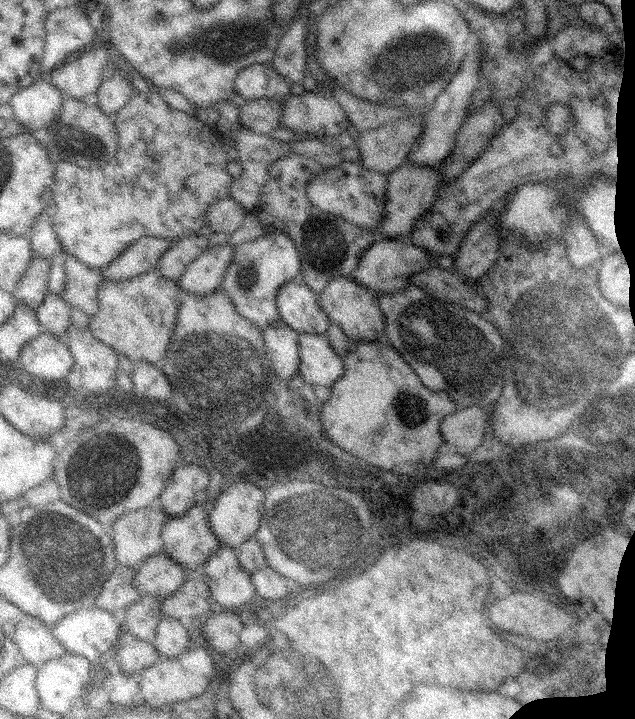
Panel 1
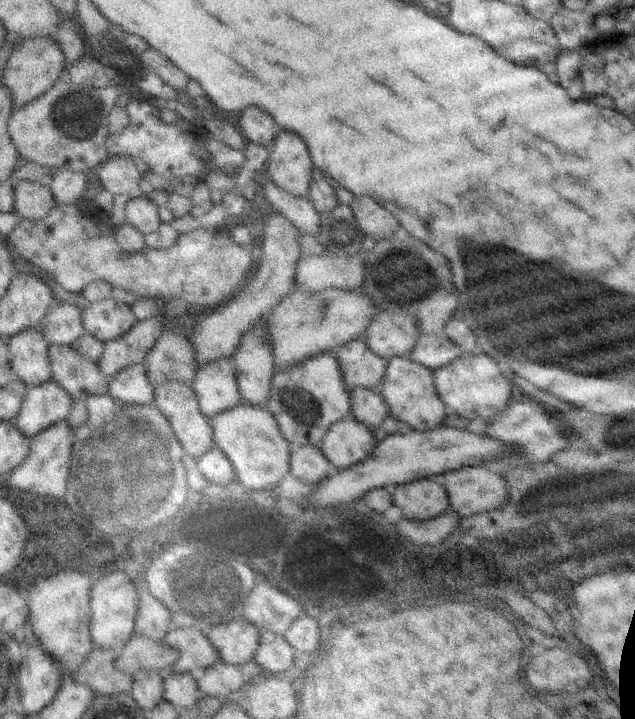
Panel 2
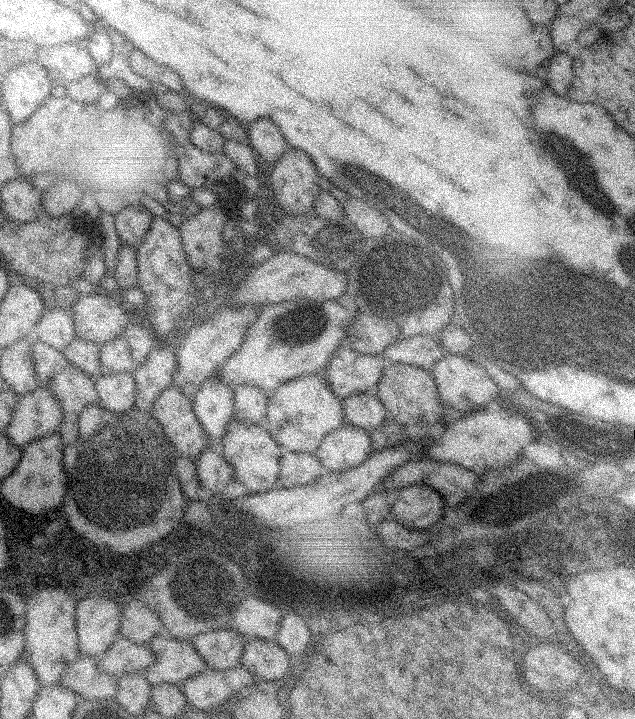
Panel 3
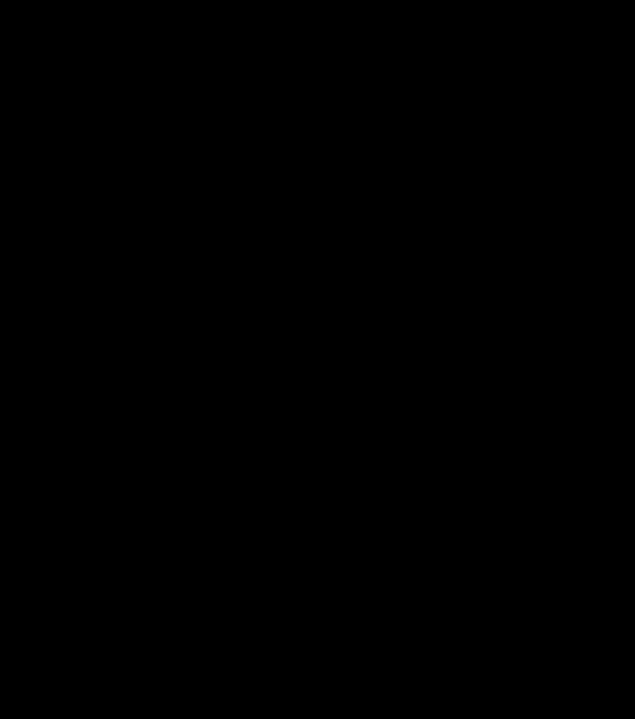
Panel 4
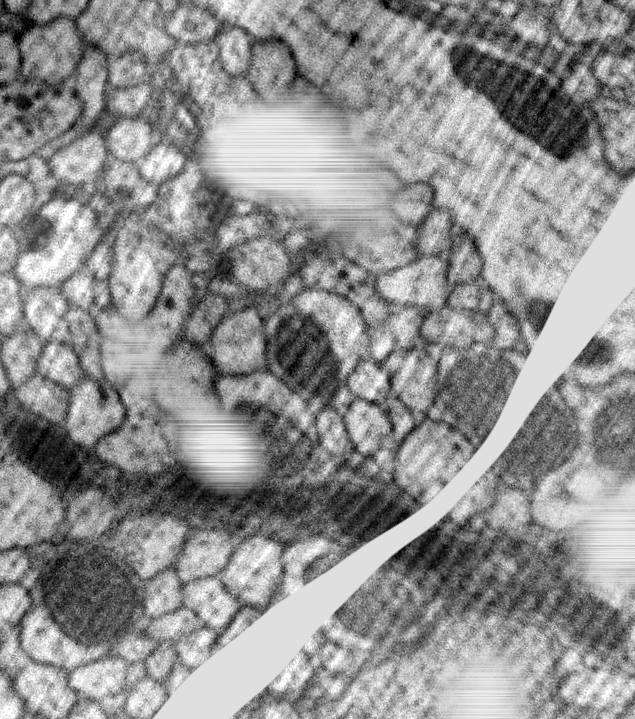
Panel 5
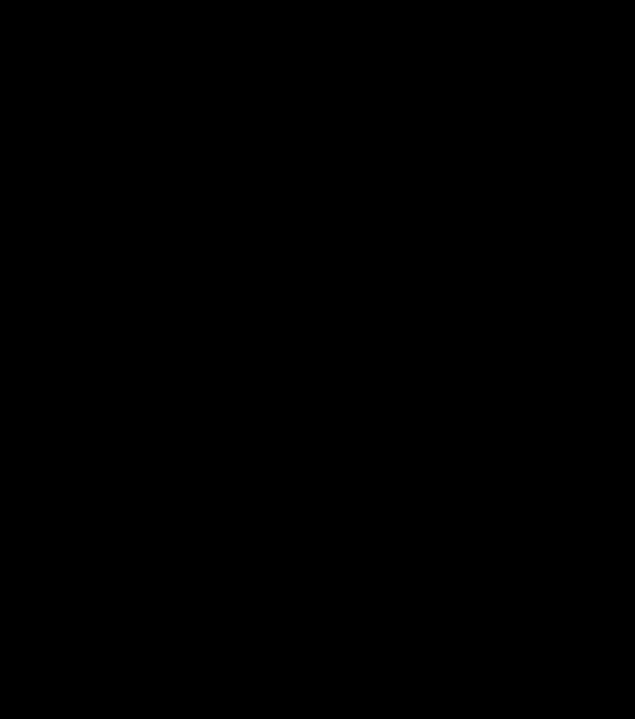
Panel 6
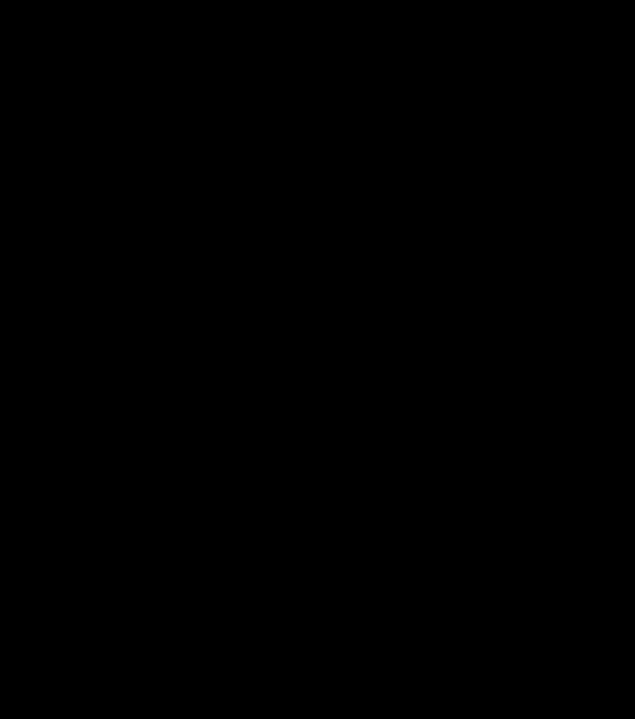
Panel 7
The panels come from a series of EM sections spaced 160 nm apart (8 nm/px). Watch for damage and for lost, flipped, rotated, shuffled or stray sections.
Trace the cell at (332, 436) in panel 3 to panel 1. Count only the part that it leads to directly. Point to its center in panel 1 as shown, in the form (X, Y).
(318, 363)

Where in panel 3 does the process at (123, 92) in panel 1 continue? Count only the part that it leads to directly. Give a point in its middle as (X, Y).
(135, 220)

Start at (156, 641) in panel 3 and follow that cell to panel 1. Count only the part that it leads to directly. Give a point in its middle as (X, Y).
(189, 538)

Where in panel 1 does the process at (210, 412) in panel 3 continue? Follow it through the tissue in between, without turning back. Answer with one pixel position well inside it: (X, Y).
(204, 275)

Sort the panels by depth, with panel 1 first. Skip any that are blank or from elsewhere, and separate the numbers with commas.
1, 5, 2, 3

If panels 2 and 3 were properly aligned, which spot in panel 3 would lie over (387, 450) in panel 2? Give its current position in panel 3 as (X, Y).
(387, 450)

